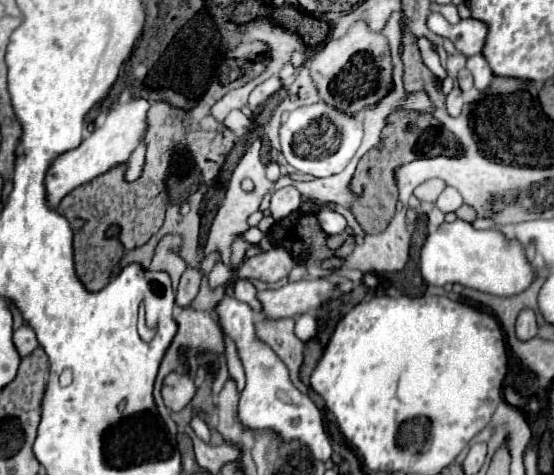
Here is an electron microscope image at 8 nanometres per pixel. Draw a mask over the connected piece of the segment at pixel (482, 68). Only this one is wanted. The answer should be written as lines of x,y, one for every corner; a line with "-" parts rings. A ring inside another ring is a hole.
473,55
473,57
467,57
467,65
465,65
471,73
473,73
473,79
475,79
475,87
479,91
485,91
493,79
493,71
489,69
487,61
483,55

